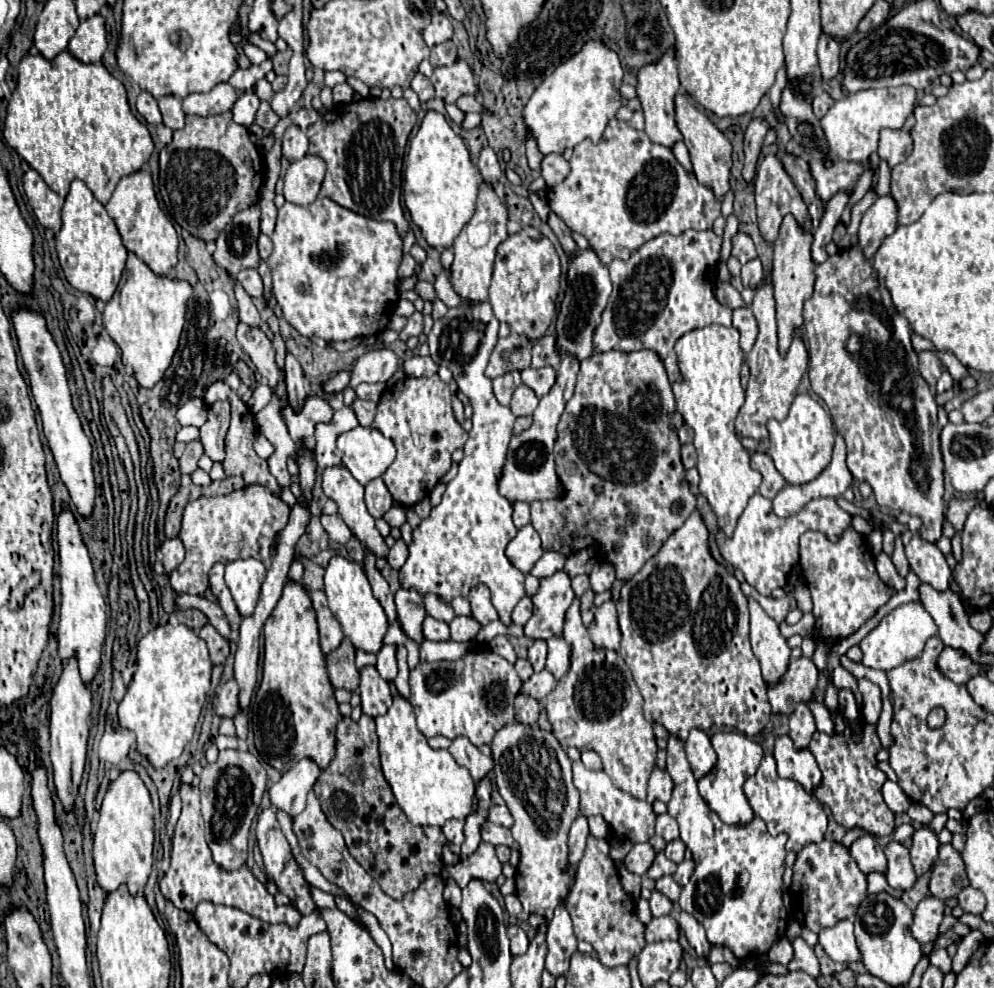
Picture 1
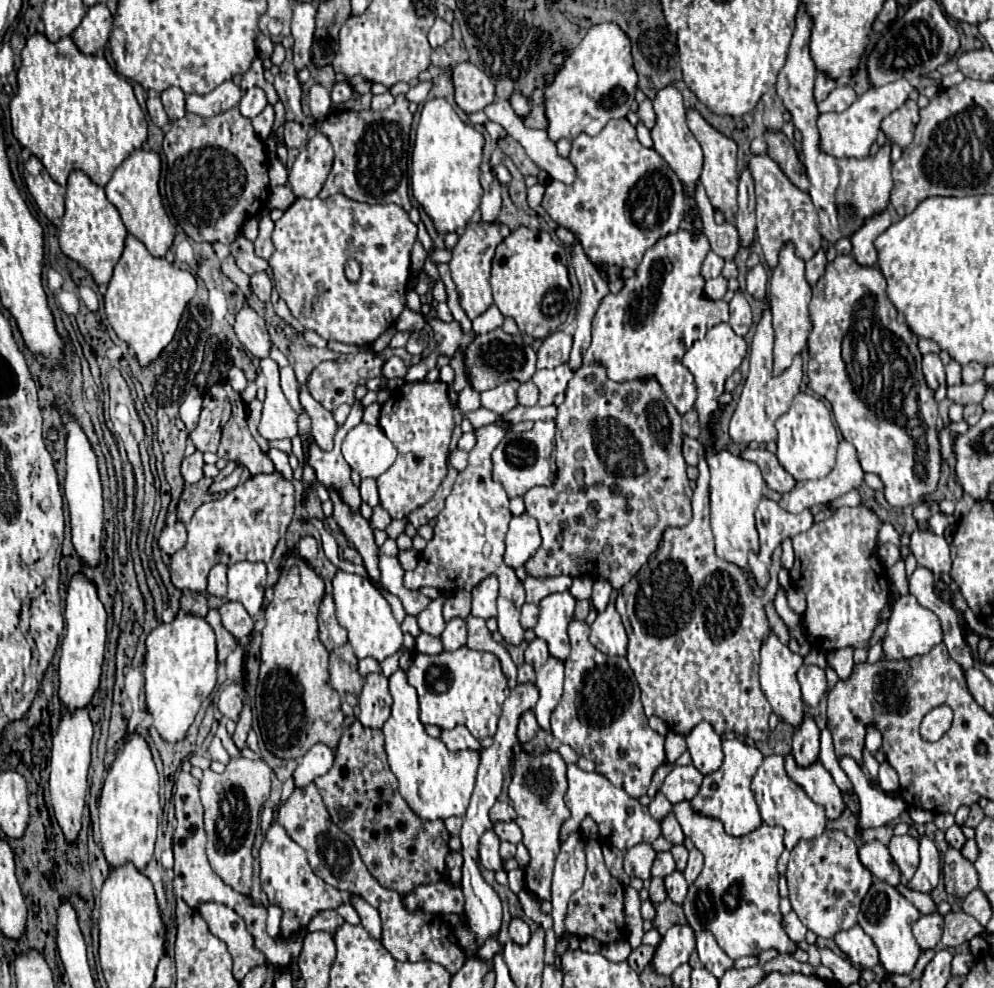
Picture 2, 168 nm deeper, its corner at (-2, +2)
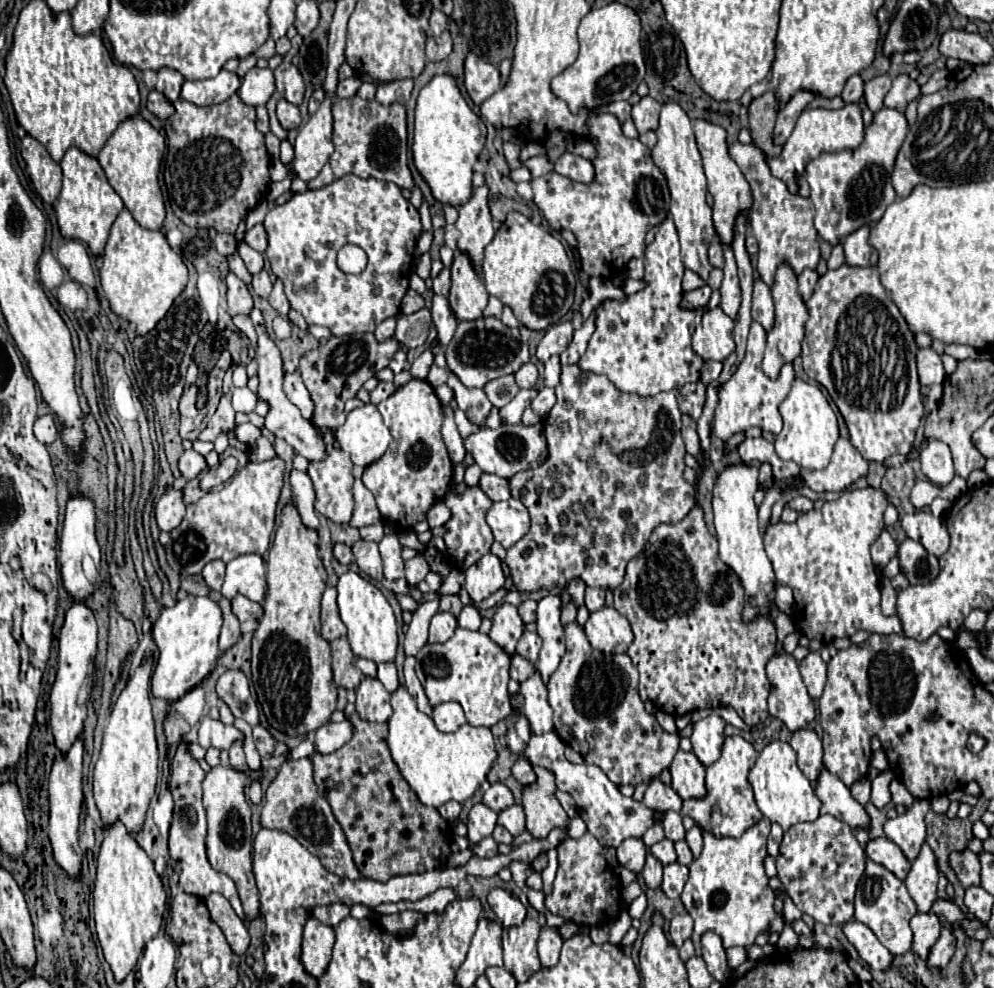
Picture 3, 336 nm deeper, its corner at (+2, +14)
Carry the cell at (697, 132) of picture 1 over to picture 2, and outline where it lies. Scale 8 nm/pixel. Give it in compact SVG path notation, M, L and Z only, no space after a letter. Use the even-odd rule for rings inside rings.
M688 111L688 127L694 133L694 137L700 141L702 151L704 151L704 171L702 171L702 185L706 189L706 195L710 197L710 203L714 209L722 211L726 221L732 221L736 215L736 189L738 189L738 169L736 169L736 143L722 133L718 133L714 127L710 127L700 113Z

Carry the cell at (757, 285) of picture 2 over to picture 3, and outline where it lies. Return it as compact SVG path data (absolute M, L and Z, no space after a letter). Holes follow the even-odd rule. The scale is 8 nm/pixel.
M754 279L754 295L752 295L752 319L762 323L766 331L770 331L774 323L774 305L770 287L762 279Z

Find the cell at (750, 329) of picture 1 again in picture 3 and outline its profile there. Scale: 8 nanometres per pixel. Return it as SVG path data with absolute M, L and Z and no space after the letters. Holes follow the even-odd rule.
M722 245L722 249L724 249L726 265L724 265L724 281L720 287L720 293L722 293L720 307L730 319L736 319L738 309L740 309L740 285L738 285L738 275L736 275L736 261L734 261L734 253L730 245Z

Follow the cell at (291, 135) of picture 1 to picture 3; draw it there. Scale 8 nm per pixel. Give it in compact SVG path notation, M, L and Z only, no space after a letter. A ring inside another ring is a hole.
M284 97L278 99L276 115L278 115L280 125L282 125L286 131L290 131L290 129L298 129L298 125L300 125L300 111L298 111L296 105L288 103Z

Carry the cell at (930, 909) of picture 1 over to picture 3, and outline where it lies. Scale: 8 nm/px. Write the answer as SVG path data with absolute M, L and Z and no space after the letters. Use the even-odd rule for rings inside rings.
M930 911L930 913L916 913L912 919L910 919L910 927L914 931L914 951L926 959L928 957L928 951L930 947L938 941L940 937L940 931L942 931L942 925L938 921L938 917Z

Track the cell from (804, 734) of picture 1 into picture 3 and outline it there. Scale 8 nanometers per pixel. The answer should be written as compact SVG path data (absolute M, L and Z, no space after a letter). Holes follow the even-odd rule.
M798 729L798 733L792 733L790 741L792 749L798 757L800 771L810 779L812 785L816 785L816 777L822 767L822 741L814 729Z

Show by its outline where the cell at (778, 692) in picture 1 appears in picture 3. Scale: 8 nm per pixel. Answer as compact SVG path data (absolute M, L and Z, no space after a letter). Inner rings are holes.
M810 651L808 657L800 661L800 675L808 687L808 693L812 699L818 699L822 695L822 689L826 685L826 663L822 661L820 653Z

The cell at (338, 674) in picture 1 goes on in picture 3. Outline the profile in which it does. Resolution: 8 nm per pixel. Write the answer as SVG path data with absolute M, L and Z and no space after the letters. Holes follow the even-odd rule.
M338 637L330 643L332 647L332 671L334 683L344 689L356 689L362 681L362 671L356 667L356 657L350 649L348 637Z

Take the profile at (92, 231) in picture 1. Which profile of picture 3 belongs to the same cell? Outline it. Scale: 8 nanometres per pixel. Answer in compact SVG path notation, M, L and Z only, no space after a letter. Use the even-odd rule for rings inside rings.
M70 147L62 159L62 171L64 171L64 185L54 201L54 211L58 217L58 227L62 237L66 239L78 239L86 243L94 257L104 253L104 245L108 241L108 233L112 223L116 221L118 213L124 209L122 199L116 195L116 191L110 187L100 163L82 153L76 147Z

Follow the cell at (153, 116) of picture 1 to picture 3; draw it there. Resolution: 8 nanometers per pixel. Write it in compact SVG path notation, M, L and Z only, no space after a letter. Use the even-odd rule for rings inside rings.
M150 91L150 95L148 95L148 109L158 119L166 119L166 117L170 117L174 113L172 103L162 93L158 93L158 91Z

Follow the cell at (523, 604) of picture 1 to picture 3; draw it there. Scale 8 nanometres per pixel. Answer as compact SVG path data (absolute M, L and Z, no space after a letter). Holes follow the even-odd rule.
M532 599L522 601L520 607L518 607L518 611L520 611L520 617L522 617L524 623L534 621L536 619L536 601L532 601Z

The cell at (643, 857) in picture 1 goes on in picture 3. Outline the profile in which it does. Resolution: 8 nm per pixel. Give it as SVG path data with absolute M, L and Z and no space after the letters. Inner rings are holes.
M626 839L622 841L622 845L618 847L618 861L622 867L634 871L634 873L640 873L642 867L644 867L644 859L646 859L646 845L642 839Z

